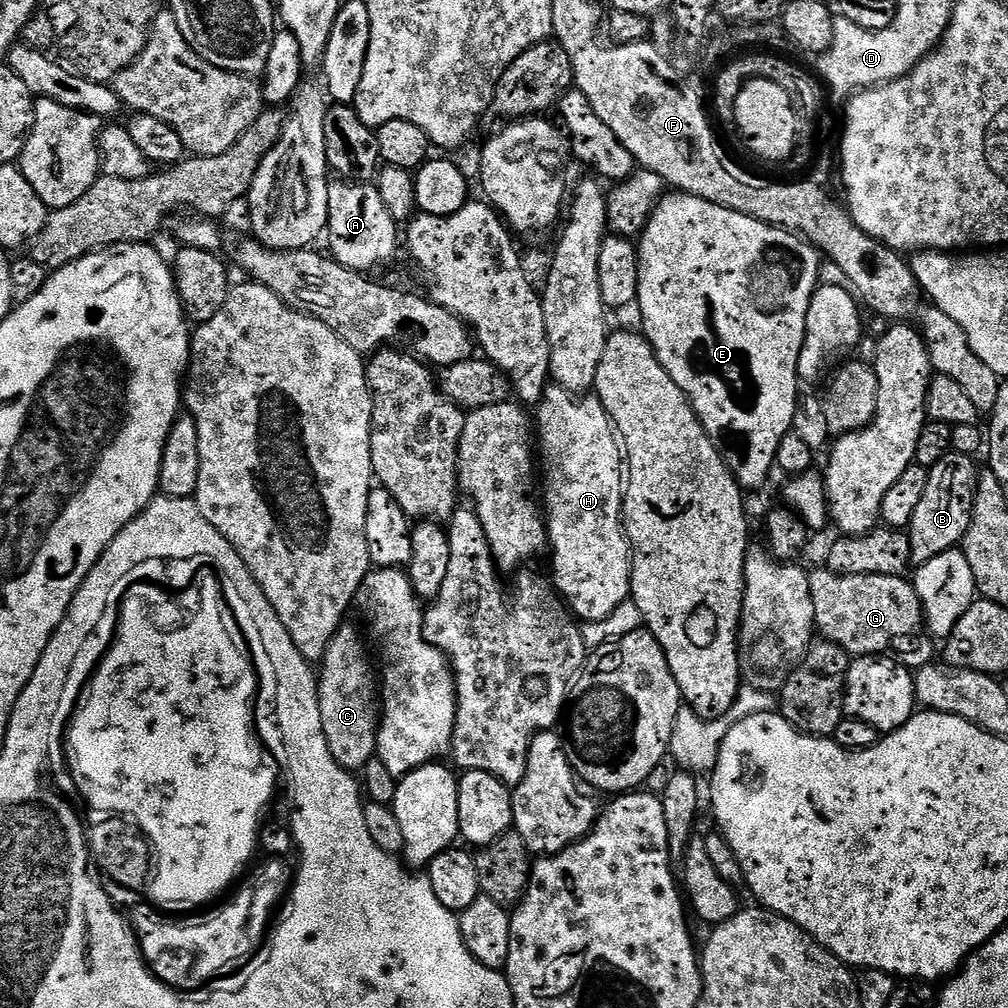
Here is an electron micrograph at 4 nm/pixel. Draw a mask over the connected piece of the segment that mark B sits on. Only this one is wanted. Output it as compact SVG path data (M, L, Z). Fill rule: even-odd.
M948 450L936 465L928 469L926 490L906 529L913 565L925 564L930 562L930 558L938 558L938 554L953 551L963 541L970 526L976 497L976 462L971 456Z

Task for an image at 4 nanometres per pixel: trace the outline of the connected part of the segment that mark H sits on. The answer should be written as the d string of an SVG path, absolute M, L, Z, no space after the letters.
M548 386L535 412L534 424L540 427L538 452L544 455L542 512L546 517L548 548L552 552L551 579L555 591L581 621L601 620L622 606L630 596L632 551L622 521L626 487L626 476L622 471L622 448L613 429L612 419L595 395L577 398L564 388Z

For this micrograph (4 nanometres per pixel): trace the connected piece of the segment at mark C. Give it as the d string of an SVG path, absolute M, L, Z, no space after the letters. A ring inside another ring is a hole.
M342 626L333 634L332 641L328 643L328 649L325 650L323 661L318 668L322 730L326 734L326 742L330 746L330 754L334 754L334 762L338 762L340 767L345 770L351 770L351 768L363 770L366 762L373 760L376 755L378 680L374 675L374 668L370 663L370 656L366 651L366 644L362 639L361 633L359 631L356 633L354 629L348 627Z

